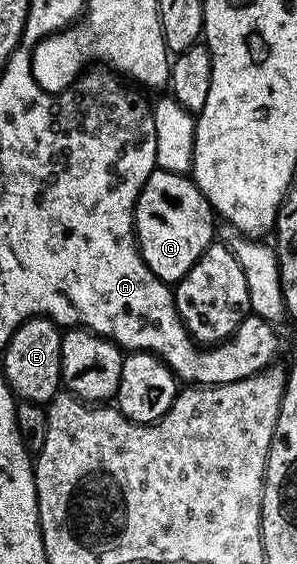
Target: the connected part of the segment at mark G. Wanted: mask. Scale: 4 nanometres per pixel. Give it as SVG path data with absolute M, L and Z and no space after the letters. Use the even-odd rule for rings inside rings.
M154 168L153 173L143 183L141 194L137 196L137 203L133 211L133 224L137 247L141 251L141 257L147 263L147 267L160 281L176 283L191 271L191 267L201 258L208 245L214 244L213 221L215 214L209 208L209 200L198 191L197 184L186 174L172 173L166 169Z

